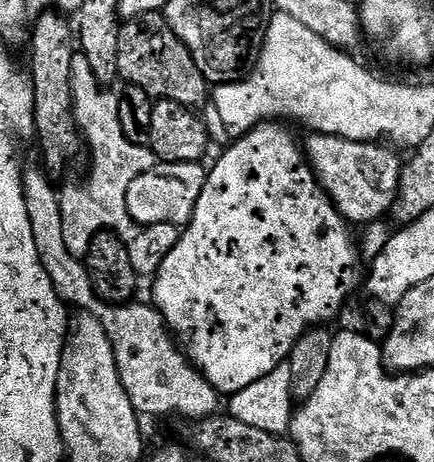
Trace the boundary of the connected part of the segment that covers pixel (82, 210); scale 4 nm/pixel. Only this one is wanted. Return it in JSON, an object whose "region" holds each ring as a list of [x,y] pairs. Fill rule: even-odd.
{"region":[[[82,52],[73,56],[71,65],[71,103],[75,105],[75,123],[79,125],[82,137],[91,145],[91,175],[84,182],[71,182],[59,190],[61,204],[61,228],[65,232],[65,248],[74,258],[86,259],[89,244],[100,230],[113,230],[129,248],[129,260],[141,276],[154,276],[159,265],[173,252],[181,233],[173,224],[153,224],[142,226],[129,216],[129,185],[139,175],[157,164],[155,154],[148,145],[132,143],[121,126],[119,94],[111,88],[104,88],[93,76],[89,60]]]}

